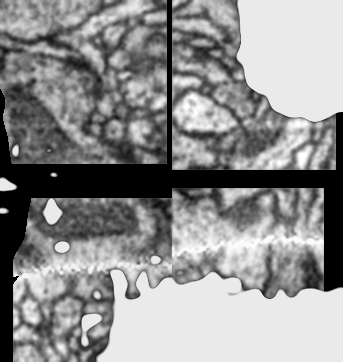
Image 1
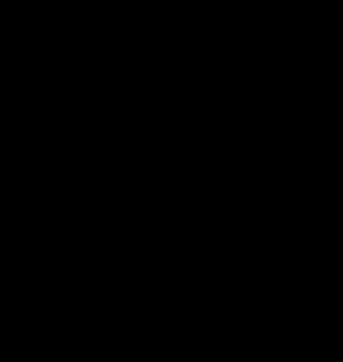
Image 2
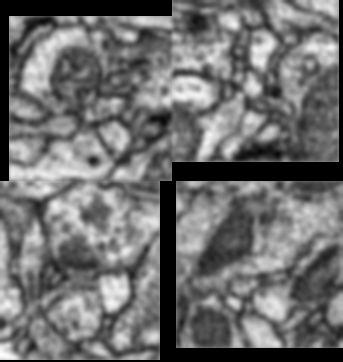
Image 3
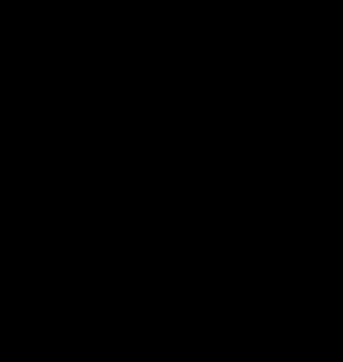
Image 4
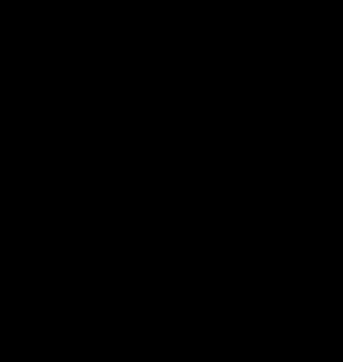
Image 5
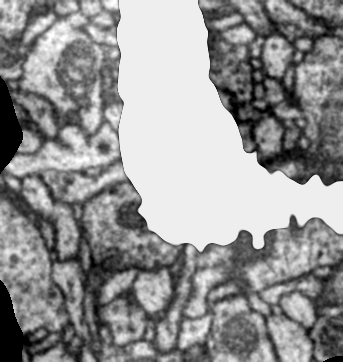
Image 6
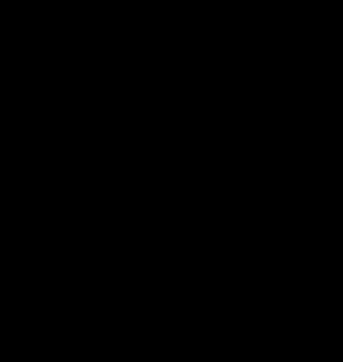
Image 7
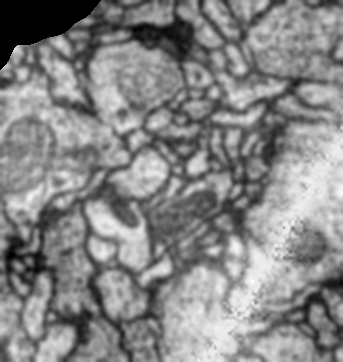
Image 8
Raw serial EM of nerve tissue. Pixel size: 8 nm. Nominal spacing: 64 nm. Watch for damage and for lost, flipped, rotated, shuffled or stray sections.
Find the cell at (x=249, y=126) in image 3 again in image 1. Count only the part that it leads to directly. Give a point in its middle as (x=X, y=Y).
(x=141, y=132)

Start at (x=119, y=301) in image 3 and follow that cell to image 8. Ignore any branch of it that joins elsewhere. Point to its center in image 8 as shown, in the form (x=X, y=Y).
(x=122, y=301)

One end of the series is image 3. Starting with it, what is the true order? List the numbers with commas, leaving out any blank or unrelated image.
3, 6, 1, 8

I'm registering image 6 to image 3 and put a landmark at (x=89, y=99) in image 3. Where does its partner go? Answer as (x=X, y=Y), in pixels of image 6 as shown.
(x=95, y=86)

